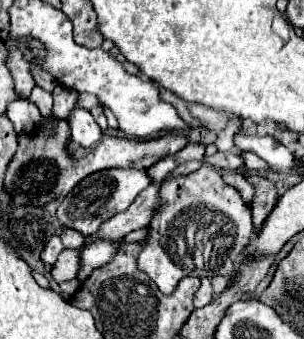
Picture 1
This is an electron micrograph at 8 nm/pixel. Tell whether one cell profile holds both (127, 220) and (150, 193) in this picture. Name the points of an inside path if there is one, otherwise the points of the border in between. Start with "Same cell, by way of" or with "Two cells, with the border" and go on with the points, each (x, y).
Same cell, by way of (139, 211)

